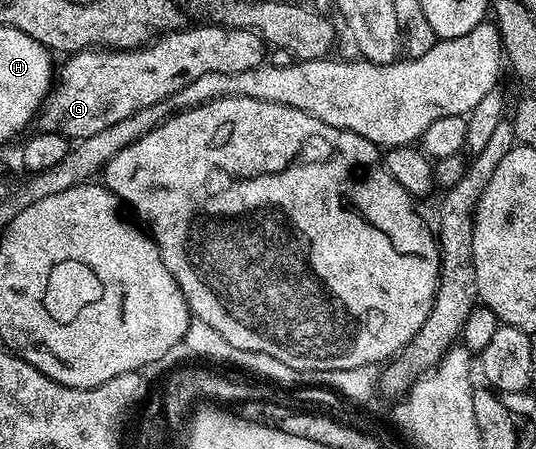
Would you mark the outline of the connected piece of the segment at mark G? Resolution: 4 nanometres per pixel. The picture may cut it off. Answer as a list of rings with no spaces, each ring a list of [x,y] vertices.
[[[205,22],[199,28],[189,28],[183,26],[177,32],[165,32],[163,36],[159,36],[156,40],[151,40],[149,44],[142,45],[141,48],[127,48],[125,50],[115,50],[112,48],[85,48],[82,52],[76,52],[65,57],[66,60],[56,72],[56,79],[51,87],[50,93],[46,95],[46,101],[42,103],[42,107],[38,109],[36,117],[36,128],[39,132],[59,132],[61,136],[73,138],[75,141],[88,138],[92,134],[100,134],[100,130],[108,130],[108,126],[116,126],[116,122],[120,122],[124,118],[128,118],[132,114],[136,114],[136,110],[142,110],[153,104],[159,104],[162,100],[169,100],[172,94],[176,94],[180,90],[184,90],[184,86],[188,86],[188,82],[196,82],[196,78],[202,77],[204,74],[236,74],[240,70],[252,70],[260,67],[267,59],[267,45],[262,37],[258,36],[252,30],[244,30],[243,28],[224,28],[221,24],[213,22]]]

